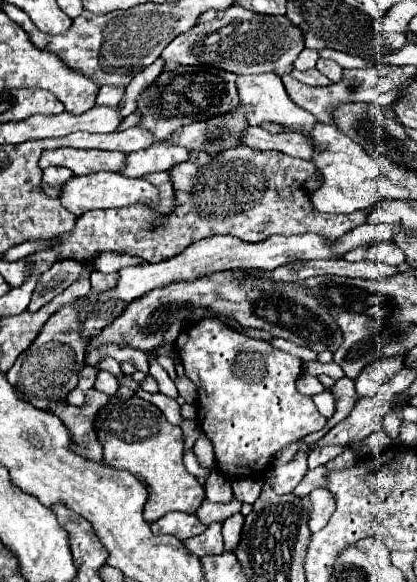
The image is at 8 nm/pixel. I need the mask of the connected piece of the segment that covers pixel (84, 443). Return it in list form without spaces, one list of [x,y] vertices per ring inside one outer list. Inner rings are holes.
[[[91,389],[85,395],[83,407],[73,407],[69,403],[55,403],[55,407],[51,407],[53,415],[57,415],[59,419],[63,419],[63,423],[67,423],[67,429],[75,439],[75,451],[83,451],[83,455],[95,461],[103,461],[101,459],[103,447],[99,445],[95,433],[95,417],[99,409],[105,407],[107,403],[109,403],[107,395]]]

